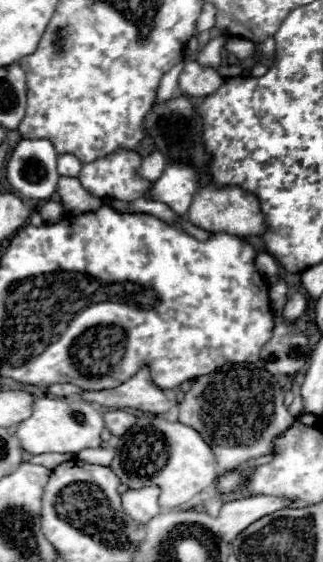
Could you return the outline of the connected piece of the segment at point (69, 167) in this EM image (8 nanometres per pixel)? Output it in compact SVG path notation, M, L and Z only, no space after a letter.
M61 154L59 156L59 170L61 170L61 176L77 176L81 172L81 162L73 154Z

